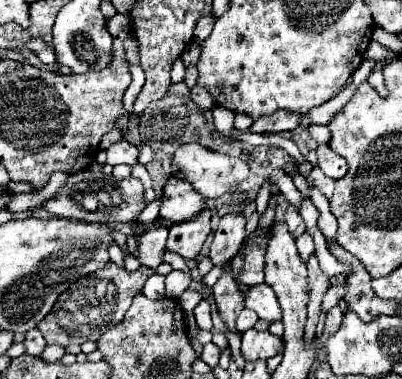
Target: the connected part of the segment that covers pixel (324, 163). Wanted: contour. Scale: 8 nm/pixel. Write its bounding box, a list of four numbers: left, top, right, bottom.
[317,144,347,180]

